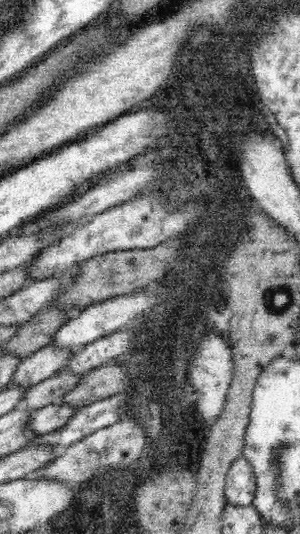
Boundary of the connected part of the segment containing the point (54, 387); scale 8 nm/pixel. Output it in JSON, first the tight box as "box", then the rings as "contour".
{"box":[18,371,82,410],"contour":[[[73,371],[60,372],[56,376],[30,386],[23,397],[23,403],[18,408],[36,410],[51,404],[59,404],[62,396],[68,393],[81,380],[82,376],[82,373]]]}

